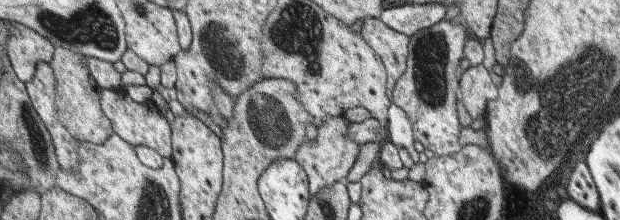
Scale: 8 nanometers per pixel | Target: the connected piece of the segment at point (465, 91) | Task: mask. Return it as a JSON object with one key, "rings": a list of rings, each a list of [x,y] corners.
{"rings":[[[483,65],[459,72],[457,100],[462,102],[472,119],[486,113],[486,104],[496,98],[497,81],[491,79]]]}

